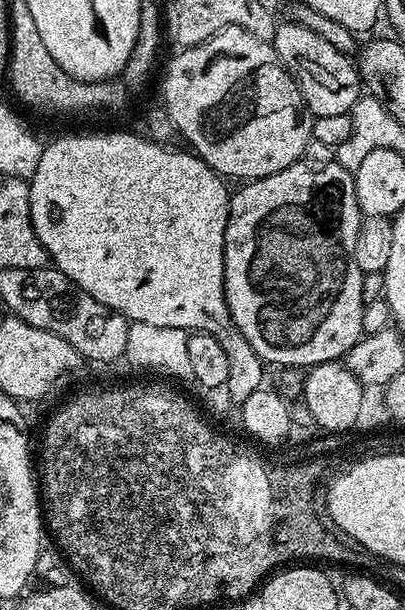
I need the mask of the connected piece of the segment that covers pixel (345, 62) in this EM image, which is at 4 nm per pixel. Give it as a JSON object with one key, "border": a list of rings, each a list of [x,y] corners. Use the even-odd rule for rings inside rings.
{"border":[[[298,20],[280,21],[275,27],[273,45],[279,63],[295,77],[308,111],[315,118],[350,115],[361,96],[361,79],[356,63],[348,55],[337,52],[329,40],[321,40],[317,32],[305,28]]]}

